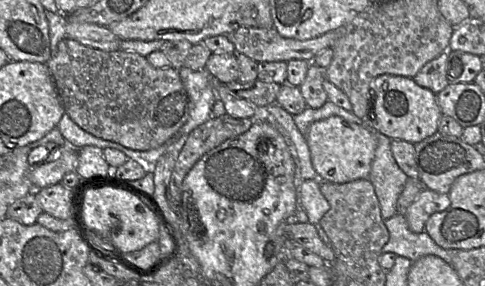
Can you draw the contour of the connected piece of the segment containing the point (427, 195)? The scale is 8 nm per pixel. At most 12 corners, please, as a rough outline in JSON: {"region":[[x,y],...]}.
{"region":[[424,188],[405,218],[422,233],[428,218],[450,206],[448,194]]}

